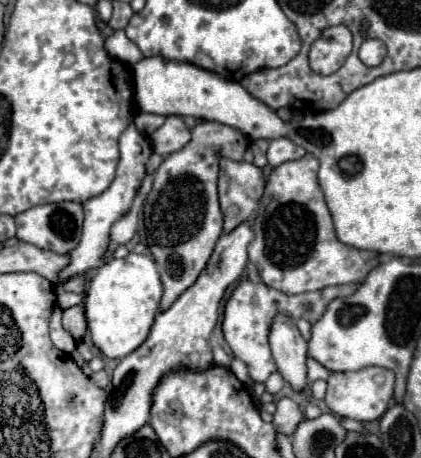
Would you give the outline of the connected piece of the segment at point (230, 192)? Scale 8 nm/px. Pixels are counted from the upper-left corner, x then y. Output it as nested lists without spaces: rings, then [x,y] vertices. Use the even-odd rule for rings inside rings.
[[[219,160],[219,202],[225,216],[225,232],[231,232],[241,222],[249,220],[263,196],[263,170],[245,160]]]

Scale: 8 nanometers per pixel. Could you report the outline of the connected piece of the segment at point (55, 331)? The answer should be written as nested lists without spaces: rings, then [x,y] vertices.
[[[57,308],[55,312],[53,312],[53,316],[51,316],[51,340],[53,340],[53,344],[61,350],[61,352],[65,352],[65,354],[71,354],[75,348],[77,348],[77,340],[61,326],[61,308]]]

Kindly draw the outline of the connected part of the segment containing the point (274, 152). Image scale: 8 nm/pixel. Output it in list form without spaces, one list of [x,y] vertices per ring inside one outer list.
[[[281,138],[281,140],[271,140],[269,142],[269,150],[267,150],[267,158],[269,158],[269,164],[275,168],[283,162],[289,162],[289,160],[299,160],[305,156],[305,150],[297,144],[293,144],[291,140],[287,138]]]

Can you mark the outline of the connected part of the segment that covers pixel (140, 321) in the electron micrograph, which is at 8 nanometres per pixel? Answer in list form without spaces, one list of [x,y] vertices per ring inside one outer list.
[[[129,252],[121,260],[109,260],[105,266],[95,270],[87,296],[85,296],[85,318],[91,332],[93,344],[107,358],[125,358],[131,354],[149,334],[155,320],[163,286],[155,260],[145,254]]]

